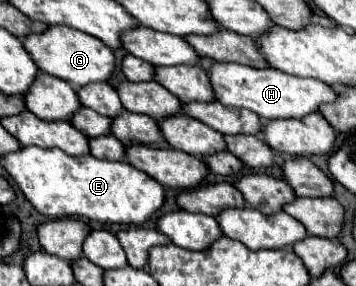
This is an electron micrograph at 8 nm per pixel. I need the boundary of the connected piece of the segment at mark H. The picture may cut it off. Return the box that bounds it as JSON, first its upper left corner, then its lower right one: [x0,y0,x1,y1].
[210,63,338,119]

